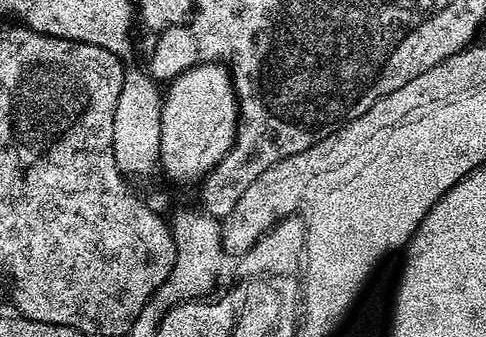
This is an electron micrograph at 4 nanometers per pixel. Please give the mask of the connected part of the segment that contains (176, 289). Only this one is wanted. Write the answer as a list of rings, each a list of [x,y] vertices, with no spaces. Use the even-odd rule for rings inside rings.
[[[178,210],[170,217],[172,238],[175,241],[175,265],[165,283],[158,289],[160,301],[177,301],[192,297],[202,291],[217,288],[219,279],[226,269],[228,254],[223,246],[223,224],[217,217],[203,211]]]

